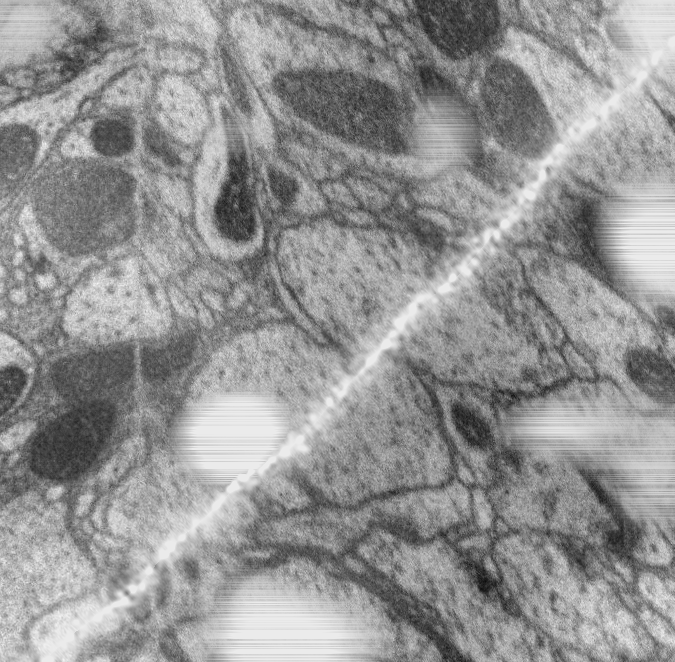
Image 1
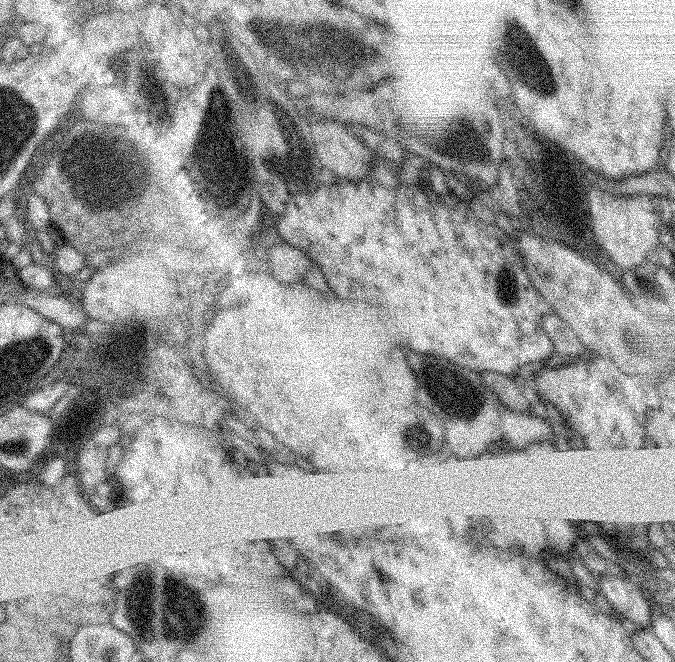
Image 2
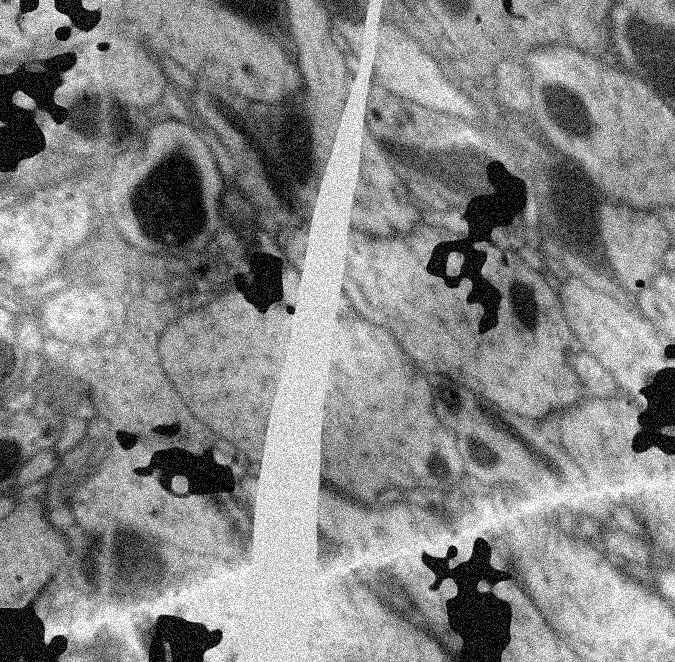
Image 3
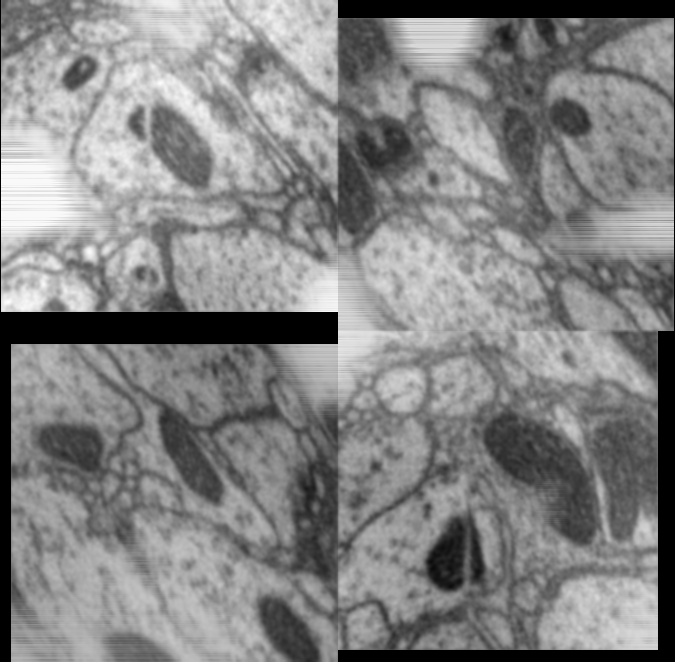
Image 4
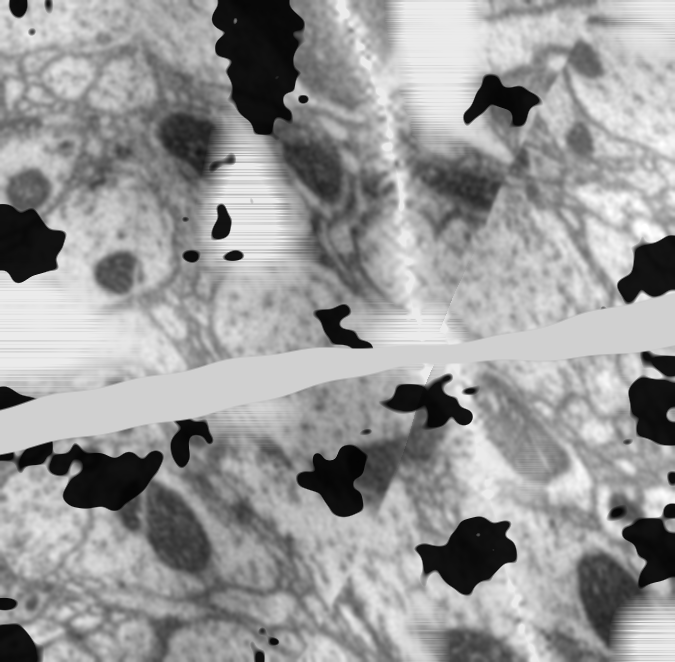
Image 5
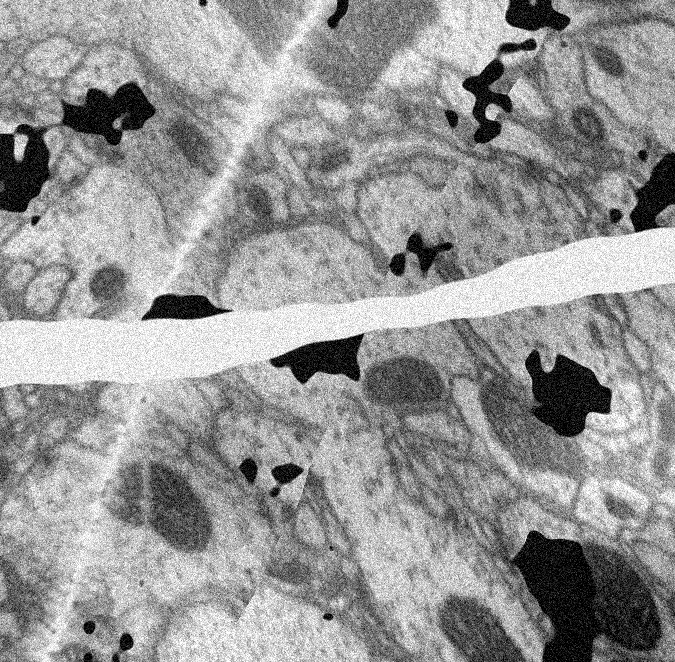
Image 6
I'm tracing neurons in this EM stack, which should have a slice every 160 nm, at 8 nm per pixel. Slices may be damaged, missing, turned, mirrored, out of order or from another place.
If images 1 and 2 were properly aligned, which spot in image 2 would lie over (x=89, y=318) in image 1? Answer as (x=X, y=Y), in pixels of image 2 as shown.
(x=102, y=293)

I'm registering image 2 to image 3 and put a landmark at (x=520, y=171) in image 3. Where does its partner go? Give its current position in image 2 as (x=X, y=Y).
(x=494, y=123)

